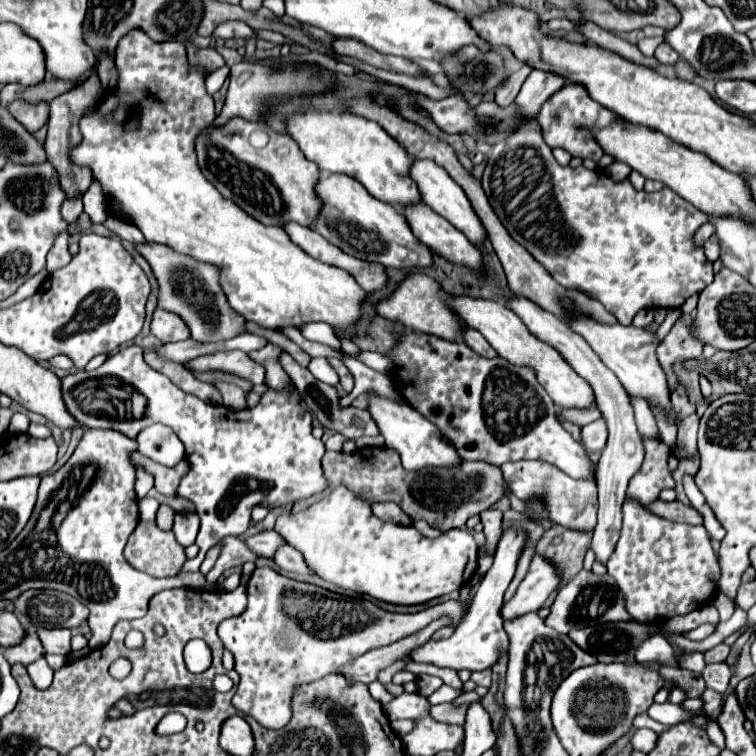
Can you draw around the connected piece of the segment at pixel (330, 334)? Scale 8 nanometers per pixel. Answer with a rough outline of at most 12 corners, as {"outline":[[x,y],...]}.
{"outline":[[326,322],[302,324],[298,330],[312,342],[340,350],[340,340]]}

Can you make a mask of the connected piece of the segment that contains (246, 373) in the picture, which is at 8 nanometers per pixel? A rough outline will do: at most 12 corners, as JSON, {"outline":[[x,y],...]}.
{"outline":[[240,350],[200,356],[186,366],[224,370],[264,384],[264,366]]}

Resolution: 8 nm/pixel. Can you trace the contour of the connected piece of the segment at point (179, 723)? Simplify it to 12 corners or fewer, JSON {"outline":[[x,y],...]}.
{"outline":[[176,712],[164,716],[156,734],[184,730],[186,718]]}

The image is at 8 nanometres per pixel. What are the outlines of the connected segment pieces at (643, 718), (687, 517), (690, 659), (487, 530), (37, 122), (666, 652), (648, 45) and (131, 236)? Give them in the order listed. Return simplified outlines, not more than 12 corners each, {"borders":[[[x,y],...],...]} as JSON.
{"borders":[[[648,714],[636,716],[634,728],[650,728],[656,734],[668,730]],[[654,500],[652,514],[686,524],[702,524],[702,516],[682,502]],[[682,654],[679,665],[696,673],[706,666],[704,654]],[[482,512],[482,525],[486,543],[482,554],[495,554],[502,534],[502,512]],[[10,102],[14,120],[36,134],[50,120],[46,102]],[[654,634],[636,648],[638,662],[674,662],[672,646],[666,636]],[[664,36],[640,38],[638,50],[644,56],[654,56]],[[109,216],[103,225],[130,243],[145,238],[125,221]]]}

